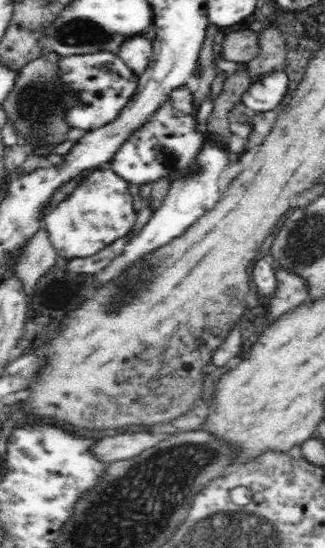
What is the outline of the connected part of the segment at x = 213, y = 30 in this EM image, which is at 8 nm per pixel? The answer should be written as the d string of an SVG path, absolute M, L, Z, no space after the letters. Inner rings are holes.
M209 25L207 29L206 40L200 48L198 54L198 64L200 65L200 74L193 75L185 84L192 91L193 107L198 109L200 104L206 100L211 93L211 85L217 76L213 65L213 46L215 35L218 32L216 25Z

